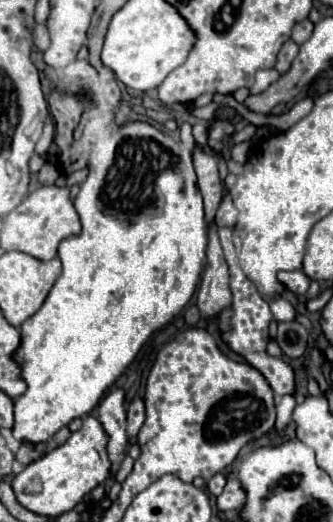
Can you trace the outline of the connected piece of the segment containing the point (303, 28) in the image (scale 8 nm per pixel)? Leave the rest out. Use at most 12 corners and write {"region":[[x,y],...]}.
{"region":[[310,20],[292,28],[292,40],[300,46],[314,32]]}

